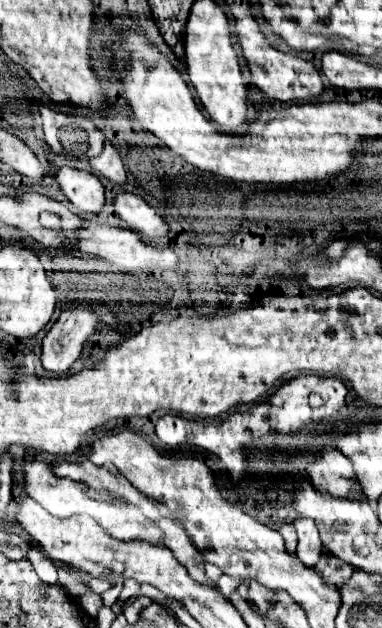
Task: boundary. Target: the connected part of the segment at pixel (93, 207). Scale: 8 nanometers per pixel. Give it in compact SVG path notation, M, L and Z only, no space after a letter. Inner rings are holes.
M61 168L55 176L69 202L87 214L99 214L105 204L105 188L97 176L77 168Z

